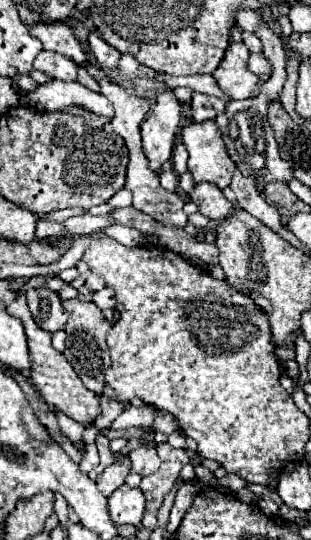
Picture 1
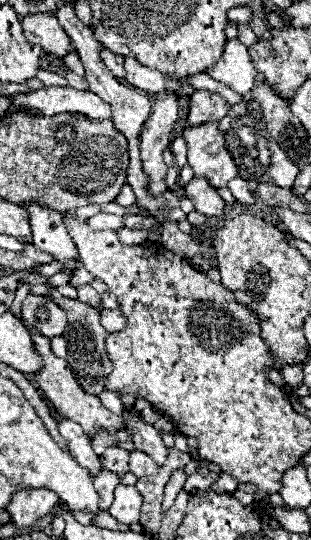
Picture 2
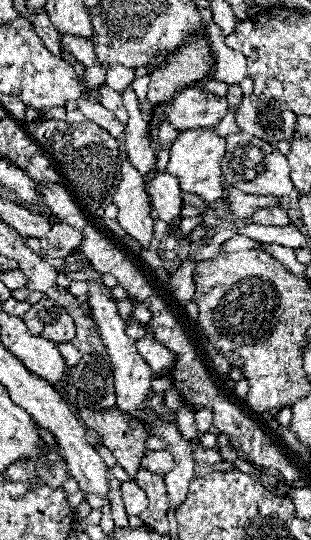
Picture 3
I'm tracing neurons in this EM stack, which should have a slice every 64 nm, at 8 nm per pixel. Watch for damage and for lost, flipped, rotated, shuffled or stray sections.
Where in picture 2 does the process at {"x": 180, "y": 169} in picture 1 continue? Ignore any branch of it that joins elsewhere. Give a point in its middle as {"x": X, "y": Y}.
{"x": 180, "y": 151}

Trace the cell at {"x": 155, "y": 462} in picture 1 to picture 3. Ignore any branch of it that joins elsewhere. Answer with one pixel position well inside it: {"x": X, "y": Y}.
{"x": 158, "y": 461}

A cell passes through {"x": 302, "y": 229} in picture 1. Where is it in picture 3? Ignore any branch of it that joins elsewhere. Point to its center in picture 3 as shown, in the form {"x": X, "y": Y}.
{"x": 271, "y": 216}

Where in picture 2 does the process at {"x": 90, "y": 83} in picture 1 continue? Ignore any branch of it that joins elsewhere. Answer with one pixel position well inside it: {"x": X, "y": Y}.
{"x": 73, "y": 60}

